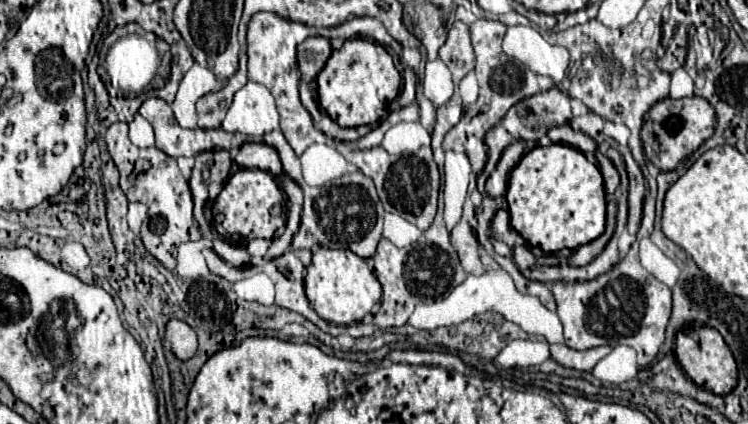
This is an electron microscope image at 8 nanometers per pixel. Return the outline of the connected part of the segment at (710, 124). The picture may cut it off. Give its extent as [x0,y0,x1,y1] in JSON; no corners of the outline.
[641,97,715,171]

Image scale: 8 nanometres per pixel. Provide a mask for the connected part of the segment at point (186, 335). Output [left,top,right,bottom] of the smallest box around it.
[165,319,197,361]

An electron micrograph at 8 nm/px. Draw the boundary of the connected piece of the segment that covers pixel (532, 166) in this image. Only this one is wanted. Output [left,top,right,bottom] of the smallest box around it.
[507,143,605,253]

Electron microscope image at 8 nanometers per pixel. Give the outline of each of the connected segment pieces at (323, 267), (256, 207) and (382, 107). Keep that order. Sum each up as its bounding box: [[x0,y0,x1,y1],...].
[[305,249,381,325],[213,169,285,245],[317,39,401,127]]

